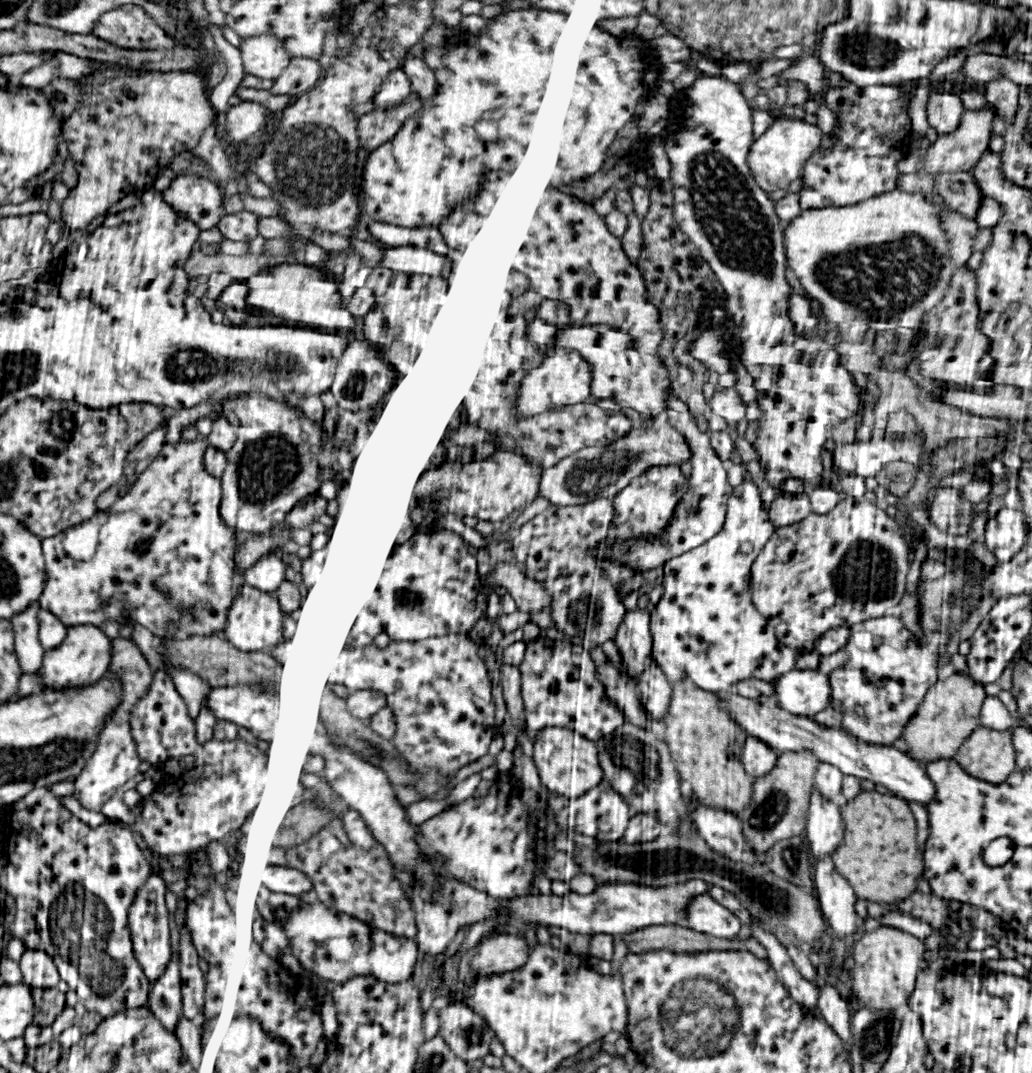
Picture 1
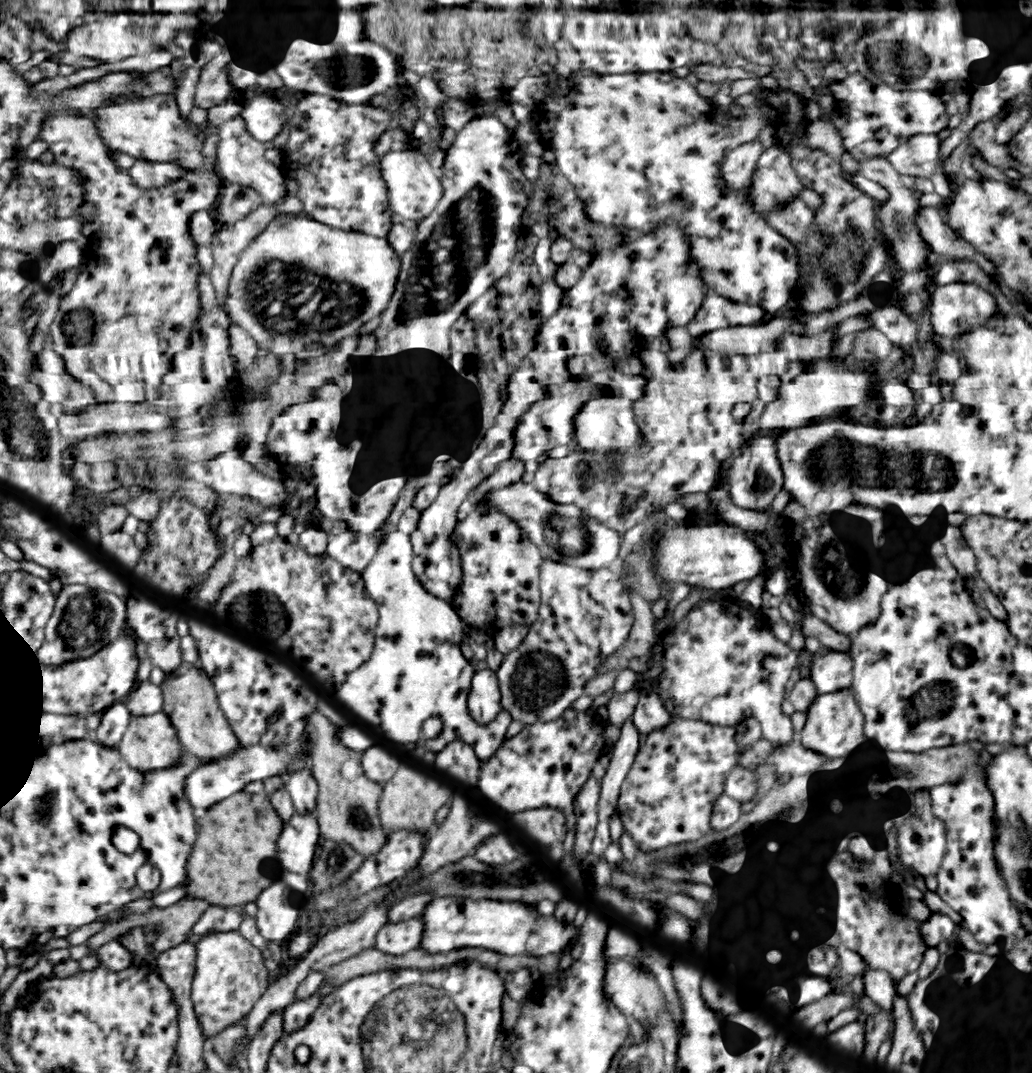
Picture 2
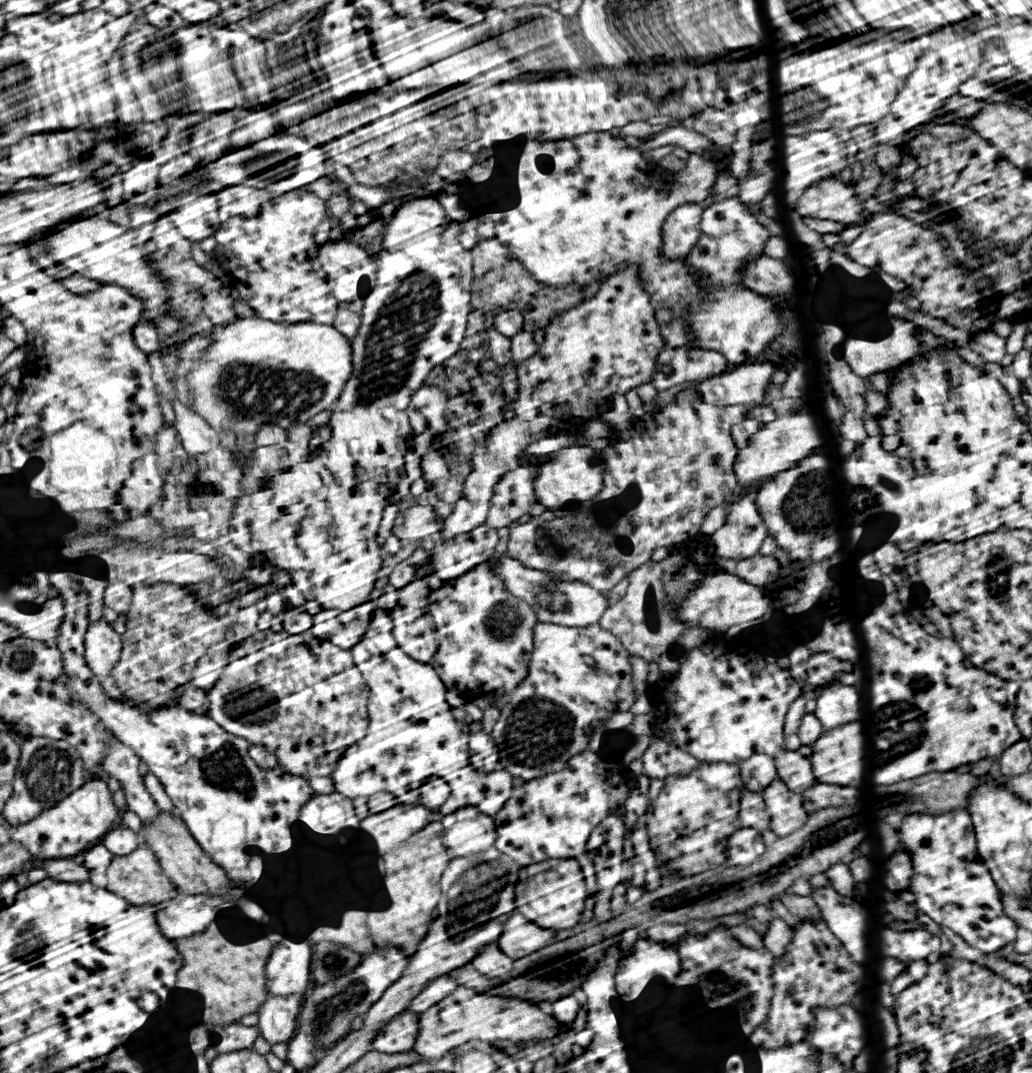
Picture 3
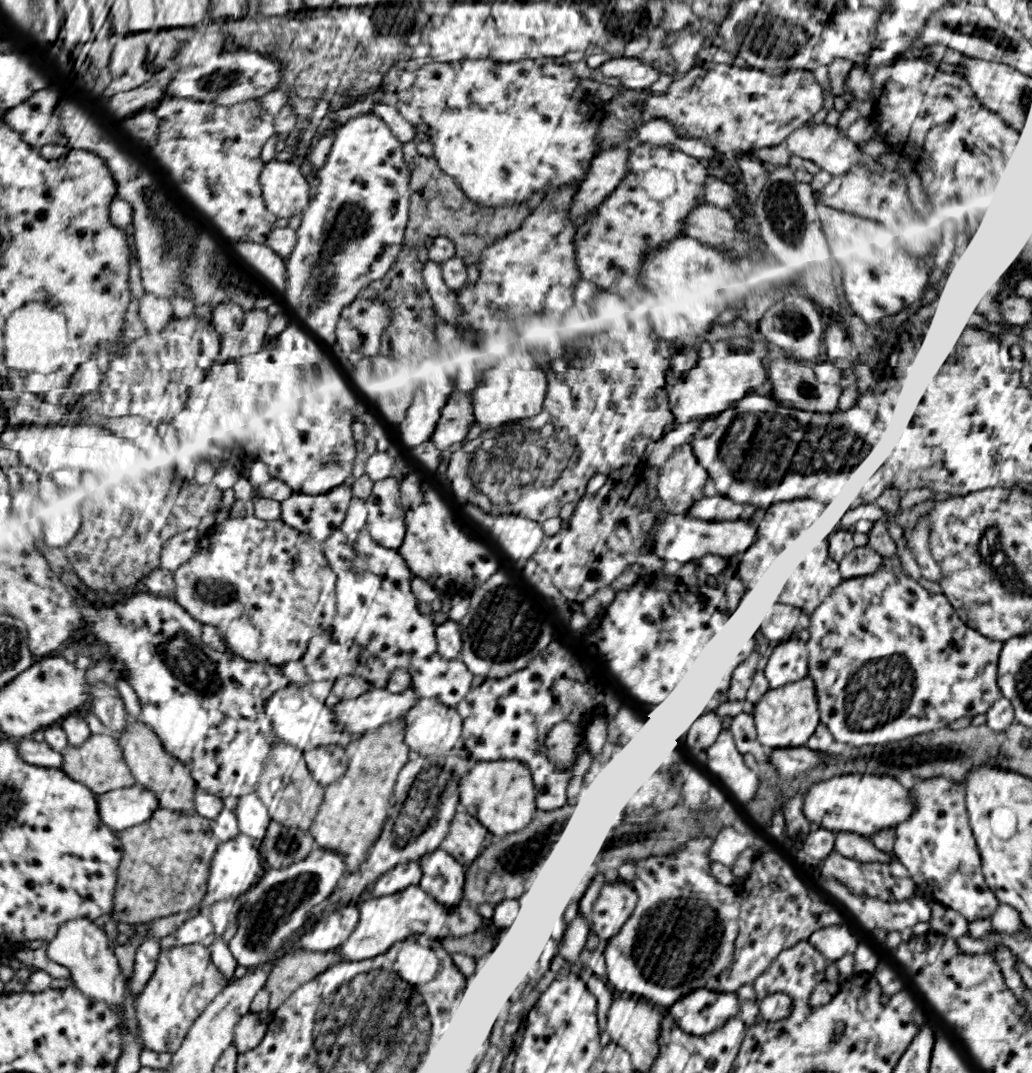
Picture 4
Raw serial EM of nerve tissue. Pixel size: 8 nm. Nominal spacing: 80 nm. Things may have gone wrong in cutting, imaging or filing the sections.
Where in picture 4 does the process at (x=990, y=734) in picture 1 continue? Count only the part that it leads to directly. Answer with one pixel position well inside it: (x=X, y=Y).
(x=100, y=763)

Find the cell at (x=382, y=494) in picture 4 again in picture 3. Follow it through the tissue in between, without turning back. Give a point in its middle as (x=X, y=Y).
(x=415, y=631)

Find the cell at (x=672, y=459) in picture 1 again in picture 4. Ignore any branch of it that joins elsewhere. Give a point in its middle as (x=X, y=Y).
(x=507, y=537)

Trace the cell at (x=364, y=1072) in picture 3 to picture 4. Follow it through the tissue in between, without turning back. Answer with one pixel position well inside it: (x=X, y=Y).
(x=296, y=969)

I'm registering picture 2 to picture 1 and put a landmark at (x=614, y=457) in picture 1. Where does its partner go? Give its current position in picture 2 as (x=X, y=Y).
(x=543, y=509)

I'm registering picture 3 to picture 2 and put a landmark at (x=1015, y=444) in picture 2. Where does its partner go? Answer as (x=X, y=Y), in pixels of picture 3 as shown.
(x=948, y=469)

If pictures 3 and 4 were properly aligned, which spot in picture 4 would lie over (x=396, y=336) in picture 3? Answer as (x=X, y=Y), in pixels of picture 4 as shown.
(x=328, y=255)

